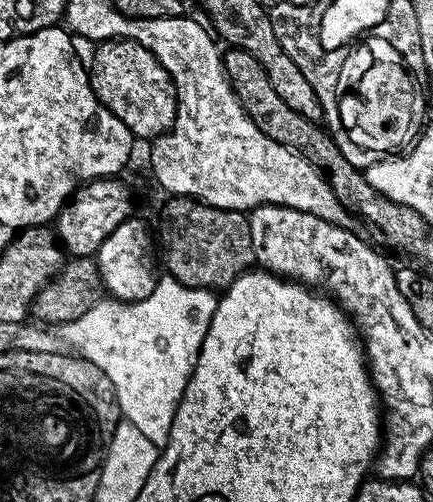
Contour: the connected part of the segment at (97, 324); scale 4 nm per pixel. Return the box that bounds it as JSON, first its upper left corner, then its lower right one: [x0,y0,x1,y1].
[59,275,218,447]

